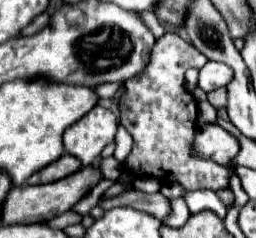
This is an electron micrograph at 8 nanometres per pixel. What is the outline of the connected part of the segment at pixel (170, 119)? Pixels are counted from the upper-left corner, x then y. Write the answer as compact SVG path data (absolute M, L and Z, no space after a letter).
M168 32L160 40L156 40L148 66L138 72L138 76L126 80L126 92L120 102L120 124L134 138L134 148L126 158L128 172L132 172L134 176L156 176L164 182L178 182L186 190L224 190L230 186L228 182L232 170L198 156L192 148L198 104L194 98L190 104L190 92L186 92L184 86L184 72L188 68L202 68L206 62L206 56L192 48L190 42L186 44L186 40L176 32Z

